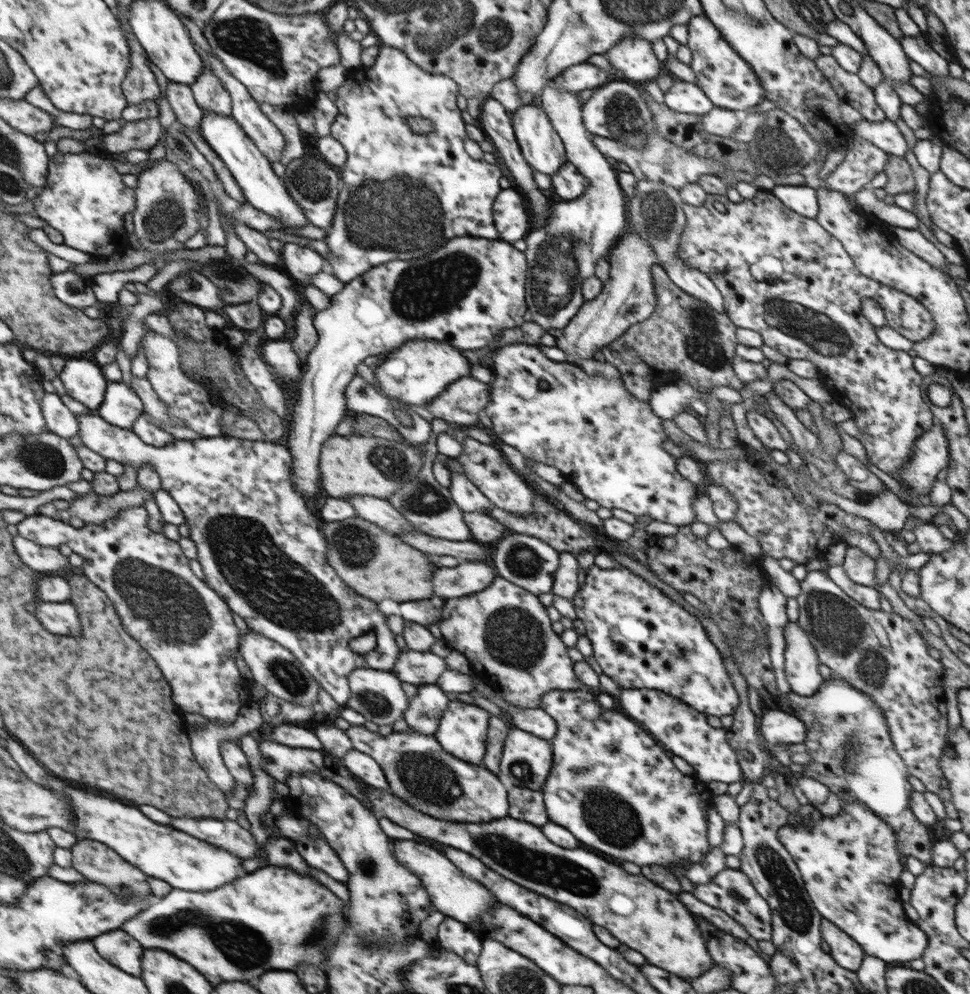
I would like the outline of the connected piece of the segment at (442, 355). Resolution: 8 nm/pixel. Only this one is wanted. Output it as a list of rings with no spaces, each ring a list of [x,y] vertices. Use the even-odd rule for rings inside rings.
[[[415,340],[401,344],[375,368],[384,395],[416,406],[427,406],[448,385],[471,374],[471,363],[455,345],[439,340]]]

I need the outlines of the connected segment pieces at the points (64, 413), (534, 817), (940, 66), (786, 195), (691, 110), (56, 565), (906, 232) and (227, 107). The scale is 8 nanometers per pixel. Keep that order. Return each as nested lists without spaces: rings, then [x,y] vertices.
[[[46,393],[42,397],[40,408],[48,430],[58,436],[69,439],[76,436],[79,424],[75,414],[60,400],[58,393]]]
[[[512,788],[508,794],[508,800],[510,800],[510,816],[514,816],[516,820],[526,821],[536,826],[542,826],[548,822],[541,790]]]
[[[902,36],[900,46],[910,60],[918,63],[925,71],[936,77],[948,77],[948,63],[946,59],[939,56],[932,48],[924,36],[910,37]]]
[[[777,183],[770,192],[790,210],[797,212],[800,216],[815,219],[819,211],[816,191],[805,184],[782,185]]]
[[[676,79],[674,86],[664,93],[663,103],[676,112],[703,115],[710,112],[714,104],[696,84]]]
[[[16,535],[14,548],[24,564],[29,565],[40,575],[60,572],[60,570],[68,568],[68,558],[64,558],[58,549],[38,545],[38,542],[30,540],[28,537]]]
[[[900,226],[892,227],[896,240],[905,246],[910,252],[916,254],[930,263],[930,266],[946,272],[950,262],[944,257],[944,254],[928,239],[926,239],[919,229],[908,229]]]
[[[204,65],[204,71],[198,76],[197,83],[189,86],[197,105],[203,114],[216,112],[222,116],[231,114],[231,96],[222,81],[214,75],[210,65]]]

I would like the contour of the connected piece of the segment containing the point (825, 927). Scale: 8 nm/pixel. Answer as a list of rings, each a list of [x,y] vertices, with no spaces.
[[[824,918],[821,922],[821,937],[829,944],[830,955],[840,967],[848,971],[858,971],[865,955],[858,942]]]

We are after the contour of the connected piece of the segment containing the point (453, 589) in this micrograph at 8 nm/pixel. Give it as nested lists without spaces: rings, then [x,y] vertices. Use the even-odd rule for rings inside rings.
[[[461,561],[456,567],[439,566],[433,576],[434,594],[449,599],[480,592],[492,584],[497,571],[491,563]]]

